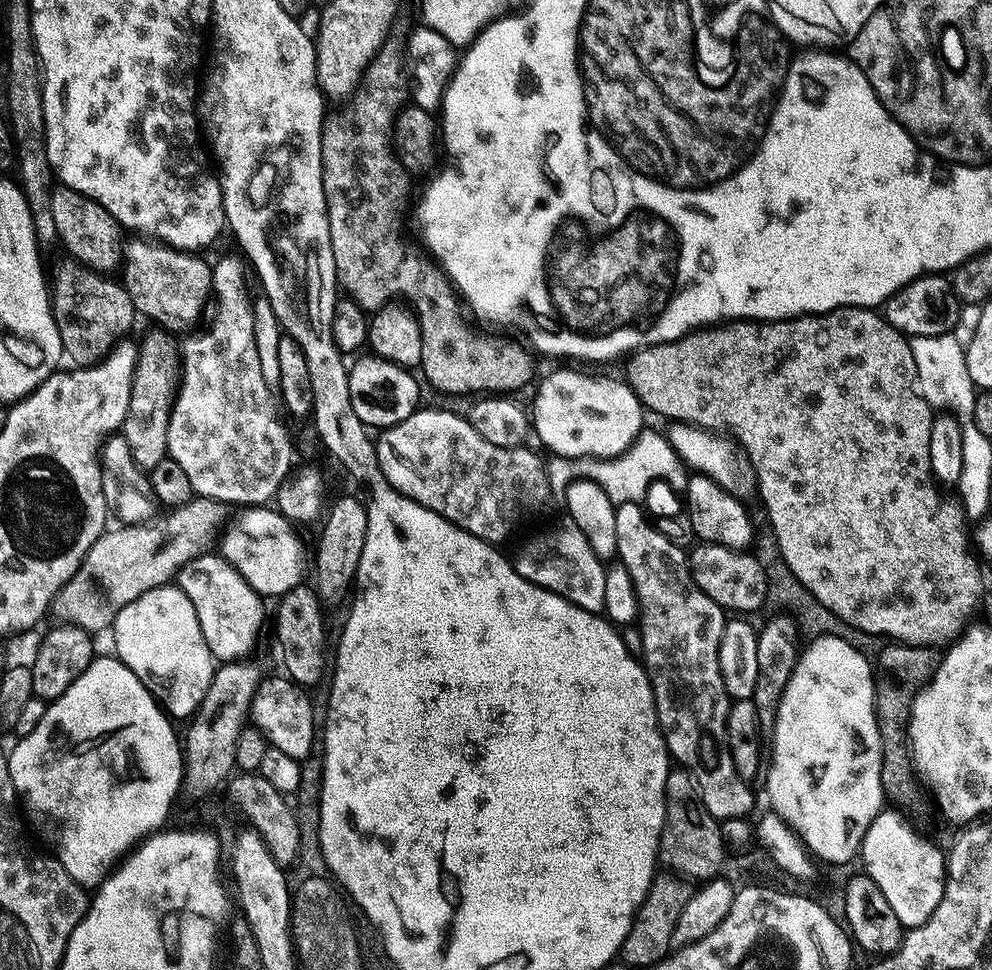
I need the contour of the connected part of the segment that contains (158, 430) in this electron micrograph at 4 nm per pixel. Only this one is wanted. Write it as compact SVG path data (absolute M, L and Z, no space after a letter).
M164 330L152 331L156 332L150 333L138 344L140 358L136 361L130 406L122 425L122 434L126 438L132 462L140 470L151 470L168 456L168 415L174 399L174 373L178 368L178 354L173 337Z

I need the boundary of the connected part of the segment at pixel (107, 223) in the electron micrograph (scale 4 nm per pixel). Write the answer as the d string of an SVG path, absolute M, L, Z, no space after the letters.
M60 184L51 194L51 213L57 237L73 259L101 274L111 273L110 270L121 265L122 230L116 219L104 207L80 192Z

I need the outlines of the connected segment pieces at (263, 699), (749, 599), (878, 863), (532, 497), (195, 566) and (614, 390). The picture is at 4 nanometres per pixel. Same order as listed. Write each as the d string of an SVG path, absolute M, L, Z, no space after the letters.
M287 675L272 676L263 679L254 698L250 720L267 737L271 747L282 750L290 758L301 762L307 761L314 744L314 734L318 732L318 724L314 722L314 708L301 685L288 679Z
M700 542L687 553L687 558L698 590L702 590L706 598L714 598L720 608L732 614L752 614L748 612L765 607L768 598L766 574L751 551Z
M881 810L874 822L870 822L858 856L861 861L864 859L863 871L886 894L886 902L898 914L898 922L905 929L917 928L928 922L938 902L942 902L946 856L938 845L919 836L902 813L888 811Z
M424 408L412 412L410 418L392 428L383 429L375 441L376 457L382 474L406 498L434 510L454 526L474 534L490 544L499 545L520 520L520 512L536 512L550 497L550 476L546 464L528 446L503 448L486 442L463 415L443 412L440 408Z
M205 554L196 556L174 577L174 583L180 588L190 602L194 602L194 614L198 614L198 626L202 626L202 638L206 638L206 646L213 657L220 662L231 662L249 655L248 651L256 644L260 636L260 627L264 624L265 601L250 585L228 565L228 561L221 555Z
M572 368L552 372L540 384L540 393L530 407L530 424L556 458L610 460L620 456L645 427L646 409L623 379L587 376Z

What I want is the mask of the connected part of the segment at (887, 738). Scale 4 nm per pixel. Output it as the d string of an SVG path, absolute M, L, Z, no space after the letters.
M888 642L880 649L874 660L876 682L876 721L882 742L882 786L889 801L897 800L908 804L915 794L916 780L912 760L908 750L908 715L914 698L921 688L932 679L938 663L937 649L932 646L917 646L903 642Z

